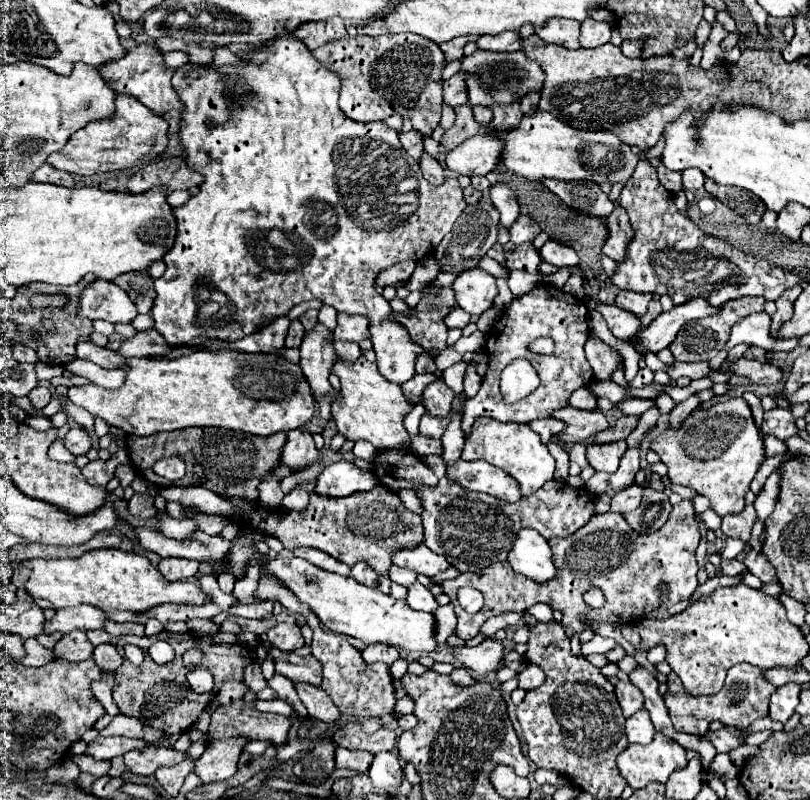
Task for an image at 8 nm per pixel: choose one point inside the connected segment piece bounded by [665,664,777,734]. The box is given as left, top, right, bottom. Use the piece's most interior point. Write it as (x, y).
(745, 692)

